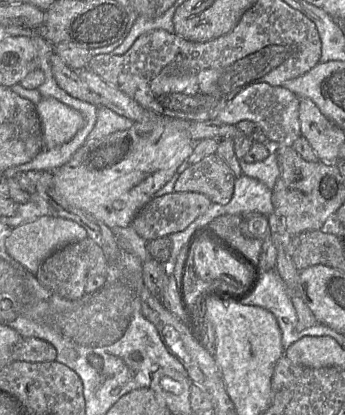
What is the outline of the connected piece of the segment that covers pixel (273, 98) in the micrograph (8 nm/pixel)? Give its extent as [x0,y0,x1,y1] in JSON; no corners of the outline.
[212,83,301,146]

